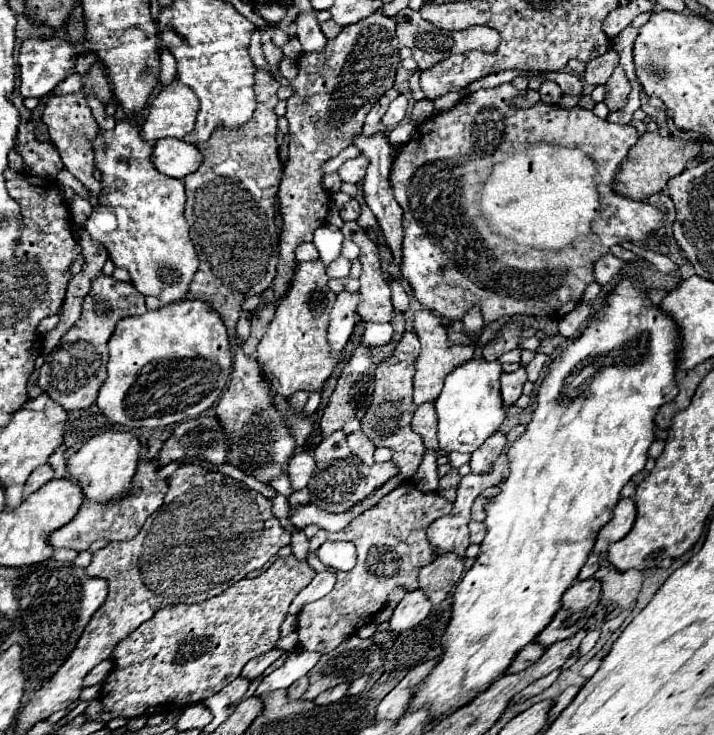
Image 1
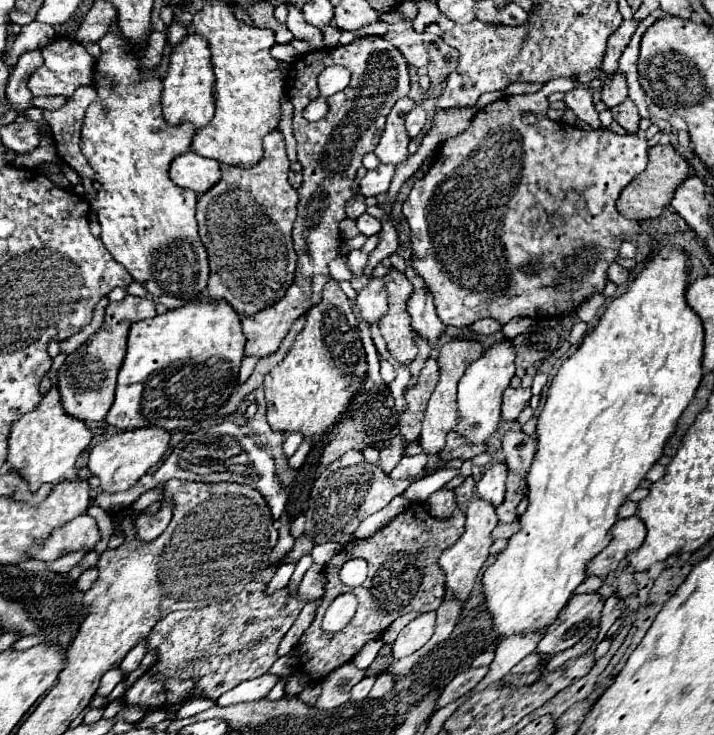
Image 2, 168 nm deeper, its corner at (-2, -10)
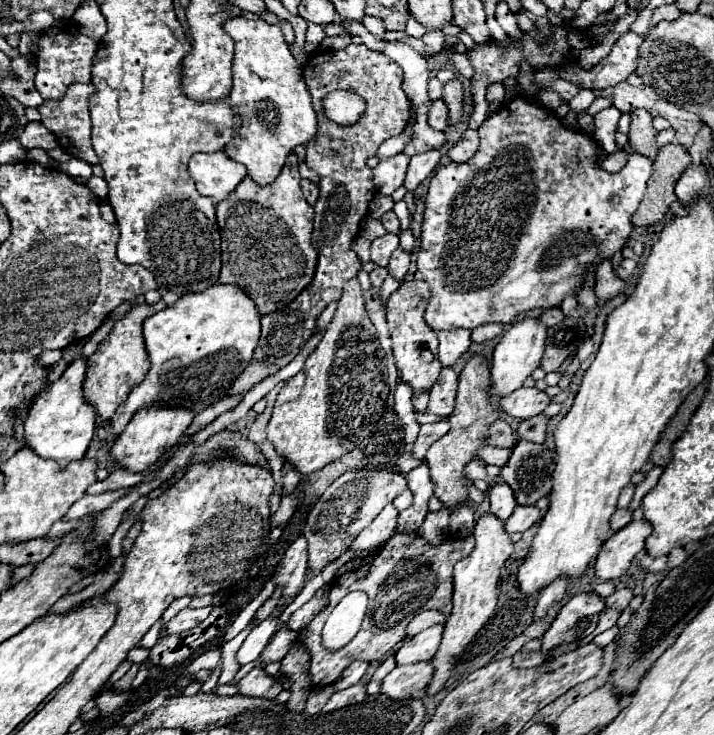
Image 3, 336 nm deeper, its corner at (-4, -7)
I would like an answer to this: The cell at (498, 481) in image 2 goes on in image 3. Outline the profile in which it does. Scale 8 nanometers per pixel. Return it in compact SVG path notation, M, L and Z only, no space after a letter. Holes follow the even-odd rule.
M506 483L492 485L488 497L490 497L490 513L498 517L502 523L506 523L506 519L510 519L512 511L518 505L514 499L514 491Z

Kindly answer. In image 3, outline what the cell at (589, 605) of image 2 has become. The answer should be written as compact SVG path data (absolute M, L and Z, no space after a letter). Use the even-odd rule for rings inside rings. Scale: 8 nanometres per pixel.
M596 593L574 595L556 615L554 623L542 637L542 651L550 651L562 643L578 641L590 635L596 625L602 609L606 607L604 599Z

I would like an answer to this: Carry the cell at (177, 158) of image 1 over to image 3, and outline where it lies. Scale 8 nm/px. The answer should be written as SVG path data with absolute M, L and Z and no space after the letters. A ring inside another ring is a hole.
M224 151L196 153L190 159L188 171L196 181L198 191L218 203L220 199L226 199L226 195L230 195L230 191L234 191L234 187L238 187L238 183L248 175L246 167L232 161Z

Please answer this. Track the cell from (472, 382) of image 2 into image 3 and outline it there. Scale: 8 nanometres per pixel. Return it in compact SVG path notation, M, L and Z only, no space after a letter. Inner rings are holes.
M540 313L526 315L512 323L504 335L500 337L496 349L494 349L494 359L490 367L490 395L496 395L496 399L520 389L524 381L532 375L534 369L540 367L540 361L544 357L544 349L548 343L548 327L540 321Z

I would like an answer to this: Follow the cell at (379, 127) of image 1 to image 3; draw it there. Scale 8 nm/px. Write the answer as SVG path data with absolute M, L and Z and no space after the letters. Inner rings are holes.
M414 105L412 107L412 117L410 117L410 123L406 127L408 133L414 133L414 139L412 143L408 143L408 147L404 149L406 155L418 155L418 153L424 153L424 151L432 151L432 149L440 149L448 137L446 133L442 131L434 131L428 123L426 123L426 111L428 111L428 105Z

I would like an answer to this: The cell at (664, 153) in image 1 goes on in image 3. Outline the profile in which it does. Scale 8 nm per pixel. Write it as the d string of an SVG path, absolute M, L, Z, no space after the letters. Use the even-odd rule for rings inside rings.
M670 143L658 151L658 157L654 159L654 173L648 181L646 197L632 217L634 225L648 227L664 219L670 205L676 201L674 185L684 173L684 169L690 167L690 163L692 159L682 145Z

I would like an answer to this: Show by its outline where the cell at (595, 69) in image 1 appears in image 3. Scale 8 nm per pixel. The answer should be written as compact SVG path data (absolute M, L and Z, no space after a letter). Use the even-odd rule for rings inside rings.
M626 81L618 83L612 95L612 103L620 113L632 113L634 109L646 109L652 115L658 116L656 105L659 100L660 96L652 87L643 84L639 87L632 87Z

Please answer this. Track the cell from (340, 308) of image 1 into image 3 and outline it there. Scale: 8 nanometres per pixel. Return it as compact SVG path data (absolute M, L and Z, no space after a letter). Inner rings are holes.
M396 249L392 259L390 259L390 265L388 265L388 273L394 275L398 281L402 281L408 273L408 267L410 267L410 261L412 261L412 251L406 251L406 249Z

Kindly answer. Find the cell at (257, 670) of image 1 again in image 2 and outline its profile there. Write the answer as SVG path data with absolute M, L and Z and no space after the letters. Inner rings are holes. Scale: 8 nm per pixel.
M264 674L256 680L246 680L240 682L236 688L228 690L226 694L222 694L216 704L218 706L230 706L230 704L238 704L238 702L246 702L246 700L260 700L266 698L266 694L272 690L272 686L276 684L278 676L272 674Z

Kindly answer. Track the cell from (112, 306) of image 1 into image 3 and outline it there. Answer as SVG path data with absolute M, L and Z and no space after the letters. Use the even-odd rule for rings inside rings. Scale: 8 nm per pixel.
M136 305L124 319L120 319L108 339L102 341L98 351L88 359L88 375L84 385L84 395L90 403L94 403L98 415L104 421L110 421L120 403L126 401L128 393L138 385L146 371L150 369L150 359L146 355L146 343L142 339L142 323L152 315L152 305Z

